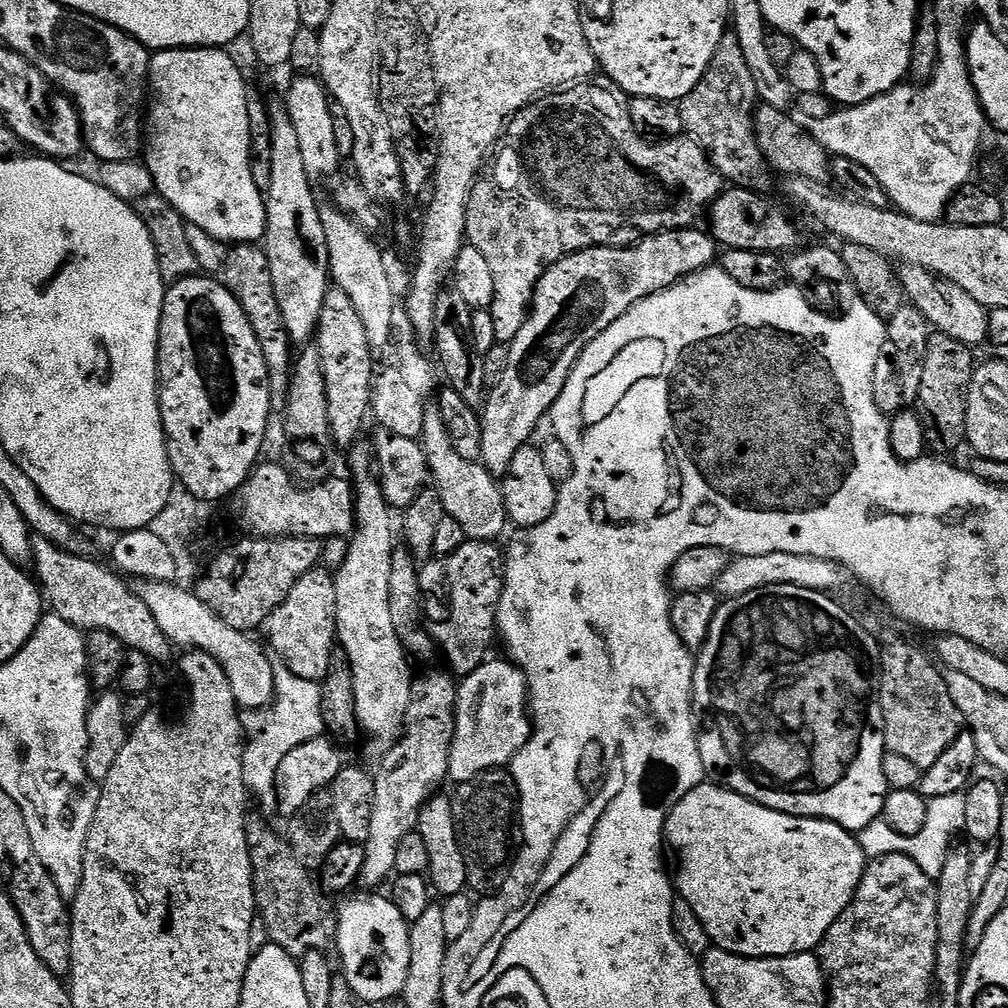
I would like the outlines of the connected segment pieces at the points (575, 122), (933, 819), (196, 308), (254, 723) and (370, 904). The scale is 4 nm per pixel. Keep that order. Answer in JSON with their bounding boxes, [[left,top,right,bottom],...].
[[465,82,726,344],[856,795,966,880],[160,274,274,502],[242,666,325,813],[334,894,410,1006]]

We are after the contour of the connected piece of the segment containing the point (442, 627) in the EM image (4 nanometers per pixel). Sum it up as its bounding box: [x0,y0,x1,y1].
[419,540,506,678]

